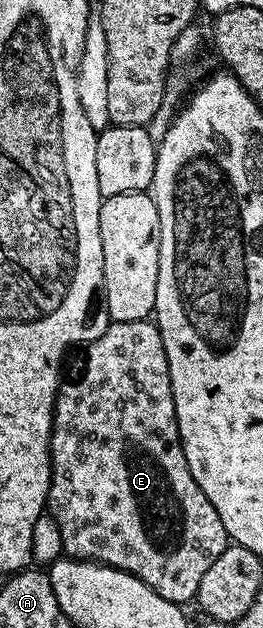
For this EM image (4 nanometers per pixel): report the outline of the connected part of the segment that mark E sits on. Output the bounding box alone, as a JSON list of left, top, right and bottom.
[47,319,229,606]

